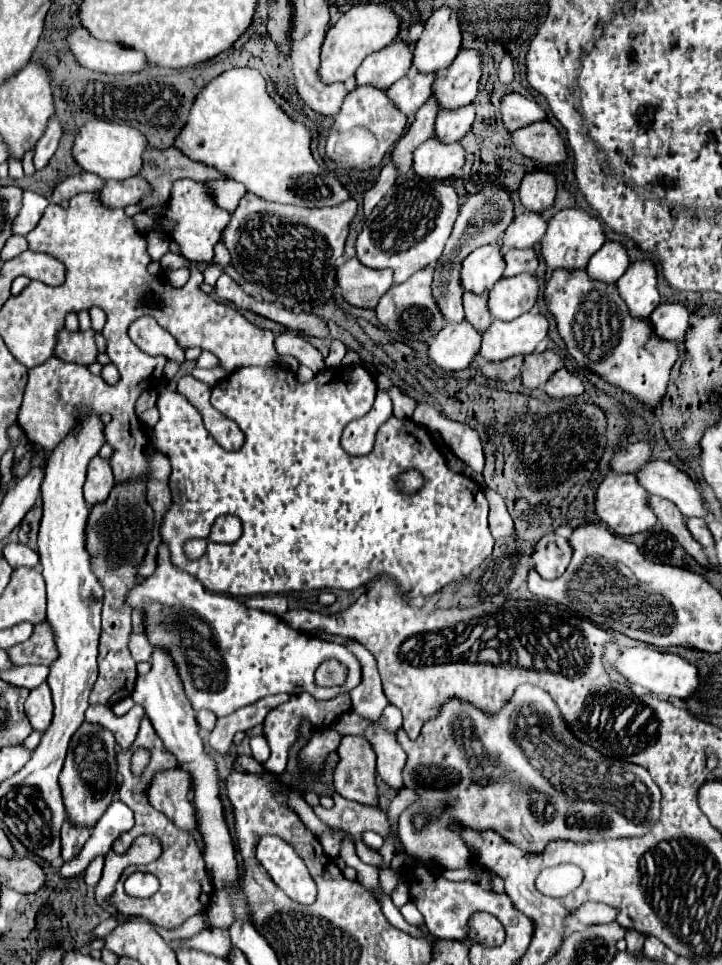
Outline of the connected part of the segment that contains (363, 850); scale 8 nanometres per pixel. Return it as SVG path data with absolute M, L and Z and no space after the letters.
M355 840L355 848L357 848L357 856L361 858L361 862L371 864L371 866L375 866L375 868L381 866L381 862L383 862L381 854L379 854L377 850L371 850L369 846L365 846L363 840Z

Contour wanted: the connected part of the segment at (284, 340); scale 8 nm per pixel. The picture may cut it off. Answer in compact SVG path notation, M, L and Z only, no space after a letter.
M283 332L275 338L275 350L279 356L293 356L301 364L309 366L313 372L319 372L325 368L323 356L317 348L313 348L305 338L293 334L293 332Z

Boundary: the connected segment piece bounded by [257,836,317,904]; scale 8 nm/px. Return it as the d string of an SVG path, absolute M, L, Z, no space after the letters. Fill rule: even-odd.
M271 836L261 838L257 846L257 860L289 898L299 904L315 902L317 886L301 856L285 840Z

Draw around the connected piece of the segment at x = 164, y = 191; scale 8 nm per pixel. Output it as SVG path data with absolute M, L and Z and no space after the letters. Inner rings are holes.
M149 148L145 152L145 166L141 170L141 176L145 180L151 180L151 186L155 188L153 194L147 194L145 200L141 200L143 208L151 208L159 202L169 202L173 182L179 178L193 178L197 182L209 182L209 180L229 180L229 176L221 176L215 168L207 168L207 164L191 162L183 156L181 150L169 148L169 150L155 150Z

